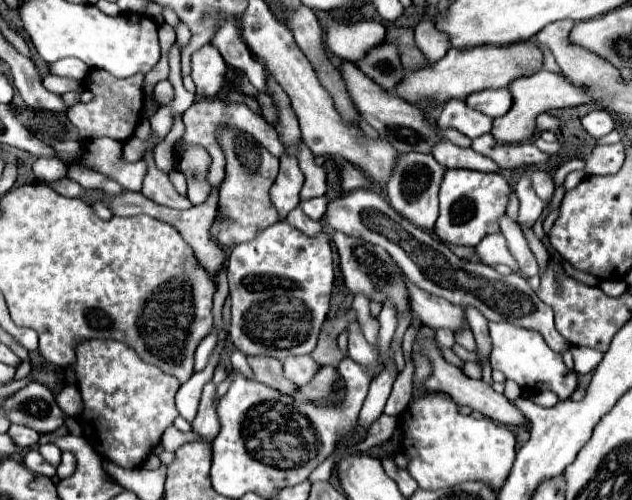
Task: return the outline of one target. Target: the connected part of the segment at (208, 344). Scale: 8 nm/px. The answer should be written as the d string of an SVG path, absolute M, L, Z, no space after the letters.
M210 333L208 337L202 339L202 343L196 349L196 365L194 365L194 371L202 371L208 365L208 359L210 359L210 355L212 355L212 351L214 351L216 345L218 345L216 333Z

